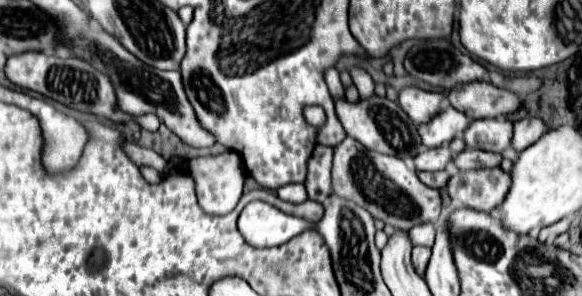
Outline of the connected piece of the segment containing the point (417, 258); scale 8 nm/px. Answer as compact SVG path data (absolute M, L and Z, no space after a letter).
M413 247L411 261L413 261L415 271L417 271L421 277L425 275L425 267L427 267L427 263L429 263L429 257L431 257L431 249L427 249L427 247Z

